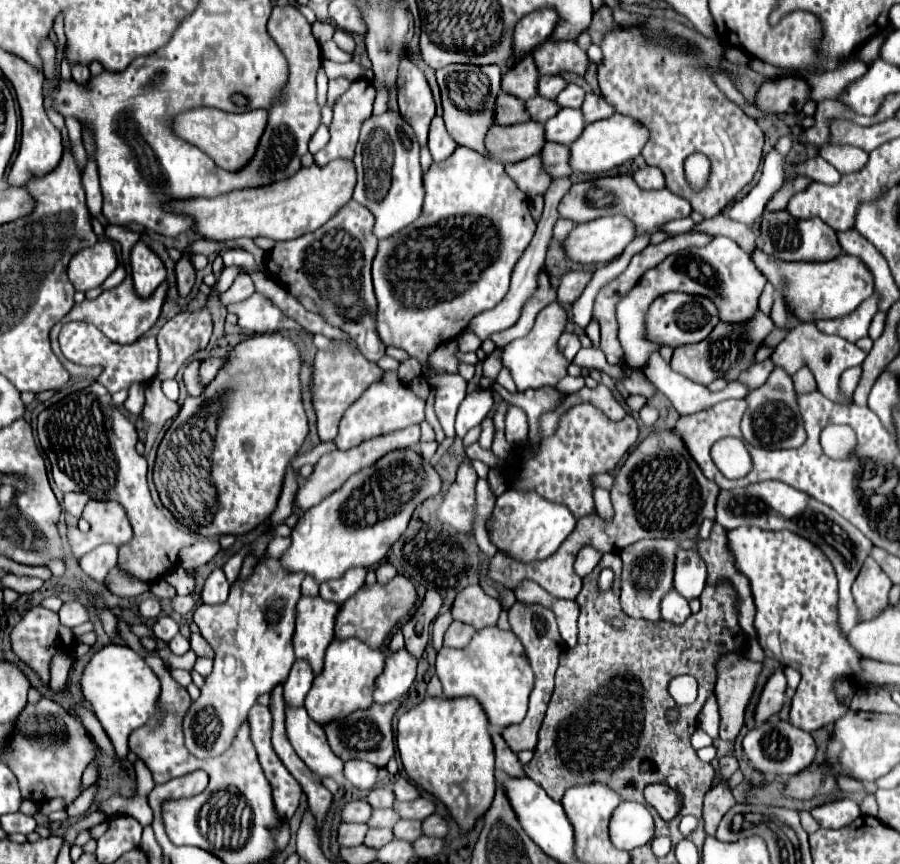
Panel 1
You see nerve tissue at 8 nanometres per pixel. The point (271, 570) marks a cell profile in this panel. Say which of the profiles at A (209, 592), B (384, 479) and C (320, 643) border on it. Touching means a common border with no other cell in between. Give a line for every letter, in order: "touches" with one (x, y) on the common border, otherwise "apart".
A: touches (218, 603)
B: touches (290, 572)
C: touches (295, 629)

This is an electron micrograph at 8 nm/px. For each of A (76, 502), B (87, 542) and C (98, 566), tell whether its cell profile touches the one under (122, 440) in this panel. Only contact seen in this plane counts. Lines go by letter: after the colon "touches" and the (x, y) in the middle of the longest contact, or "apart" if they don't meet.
A: touches (79, 491)
B: touches (125, 512)
C: touches (117, 555)

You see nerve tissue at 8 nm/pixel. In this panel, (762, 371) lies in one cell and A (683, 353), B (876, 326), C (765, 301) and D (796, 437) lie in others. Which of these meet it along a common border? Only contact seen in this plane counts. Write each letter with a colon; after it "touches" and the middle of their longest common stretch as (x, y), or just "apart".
A: touches (743, 369)
B: apart
C: apart
D: touches (764, 382)

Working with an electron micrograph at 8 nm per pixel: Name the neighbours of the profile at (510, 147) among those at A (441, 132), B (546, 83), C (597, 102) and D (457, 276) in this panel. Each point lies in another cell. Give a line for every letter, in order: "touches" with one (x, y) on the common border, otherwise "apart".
A: apart
B: apart
C: apart
D: touches (496, 159)

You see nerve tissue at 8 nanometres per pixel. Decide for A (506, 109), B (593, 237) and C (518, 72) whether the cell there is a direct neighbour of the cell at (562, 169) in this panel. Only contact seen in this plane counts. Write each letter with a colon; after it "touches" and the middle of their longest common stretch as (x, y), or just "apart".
A: apart
B: apart
C: apart

